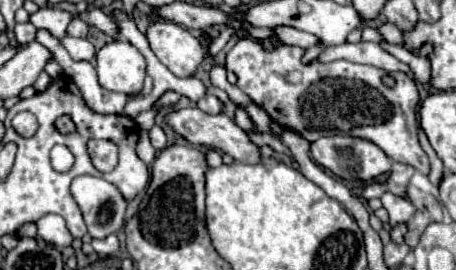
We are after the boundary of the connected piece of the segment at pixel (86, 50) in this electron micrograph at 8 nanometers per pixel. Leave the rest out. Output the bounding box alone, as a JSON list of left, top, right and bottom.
[62,36,96,60]

